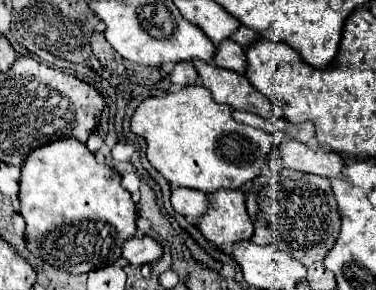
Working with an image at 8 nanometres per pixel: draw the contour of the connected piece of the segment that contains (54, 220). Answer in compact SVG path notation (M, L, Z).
M74 138L54 140L54 144L44 144L30 152L22 164L18 202L18 212L26 220L28 250L70 274L84 274L114 264L120 258L122 244L136 234L136 204L130 192L120 184L120 174L98 162L86 144Z

